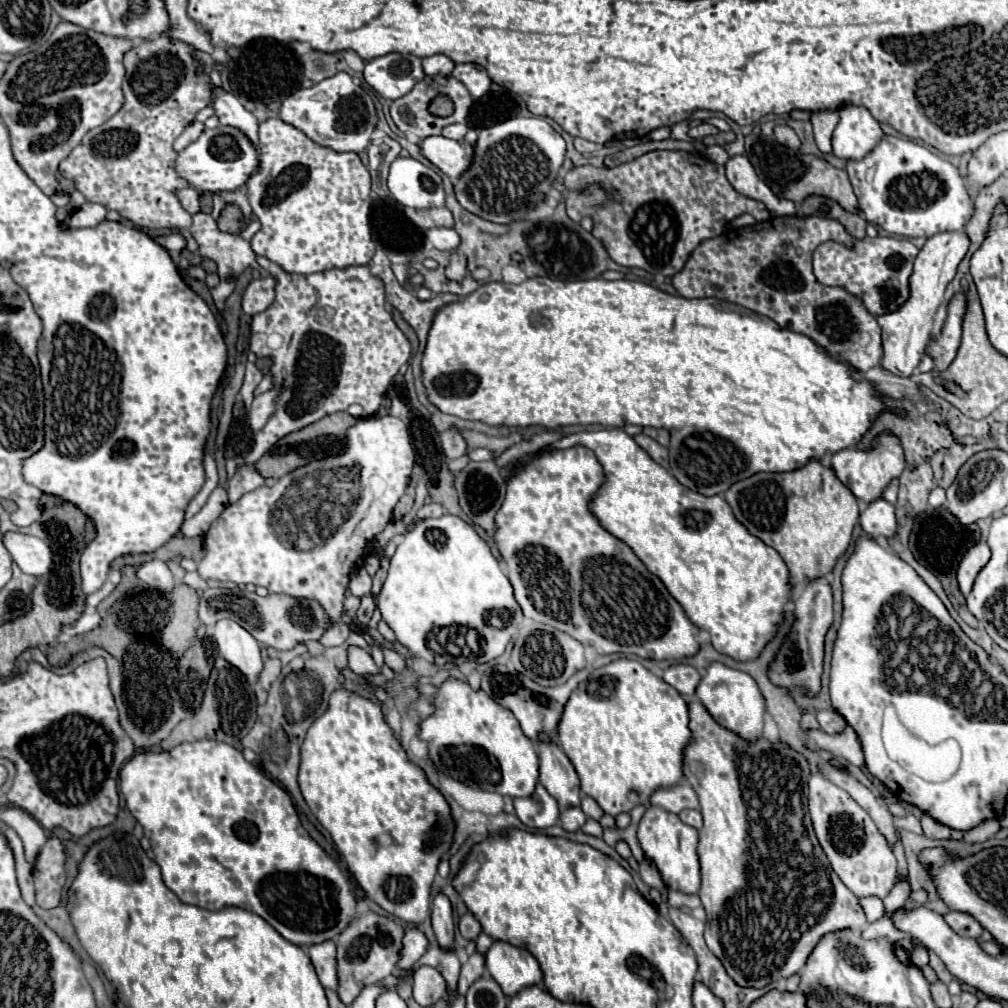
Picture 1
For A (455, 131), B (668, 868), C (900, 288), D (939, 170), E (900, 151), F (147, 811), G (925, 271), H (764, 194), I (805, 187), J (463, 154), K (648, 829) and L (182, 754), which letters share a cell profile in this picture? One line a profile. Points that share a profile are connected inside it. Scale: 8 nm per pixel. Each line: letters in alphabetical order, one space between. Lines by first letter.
A
B K
C
D E
F L
G
H
I
J

